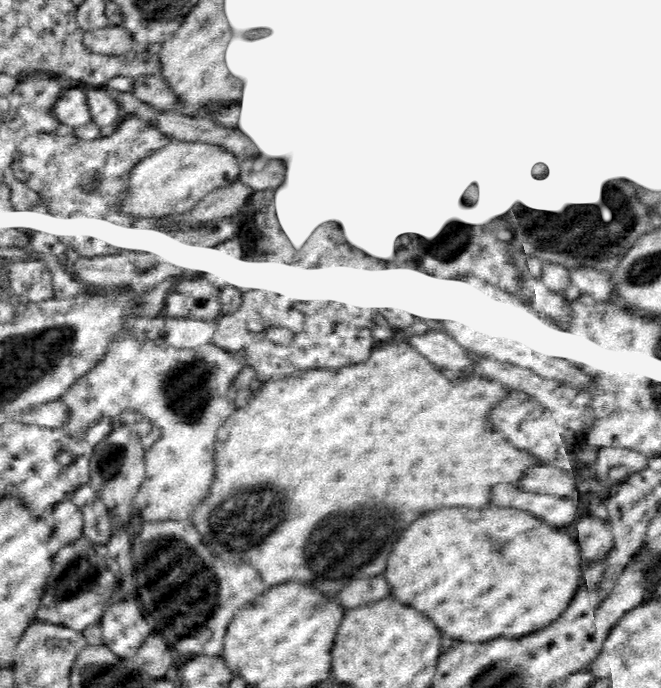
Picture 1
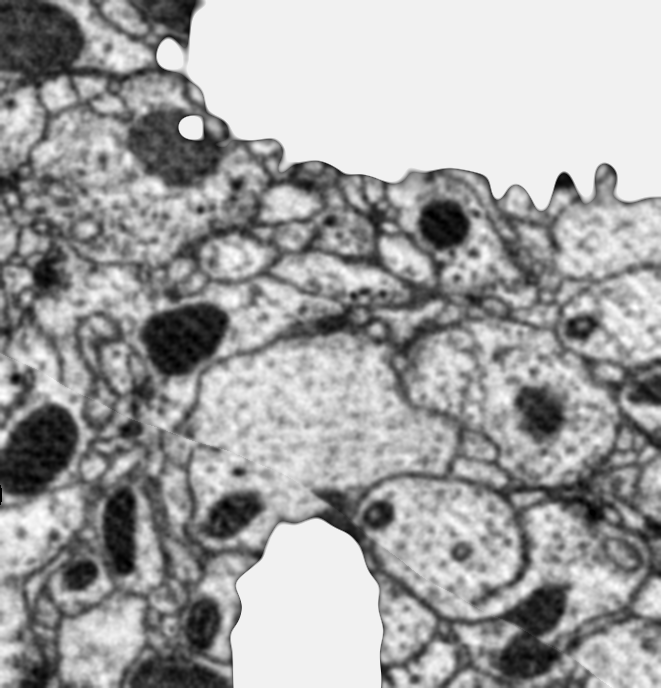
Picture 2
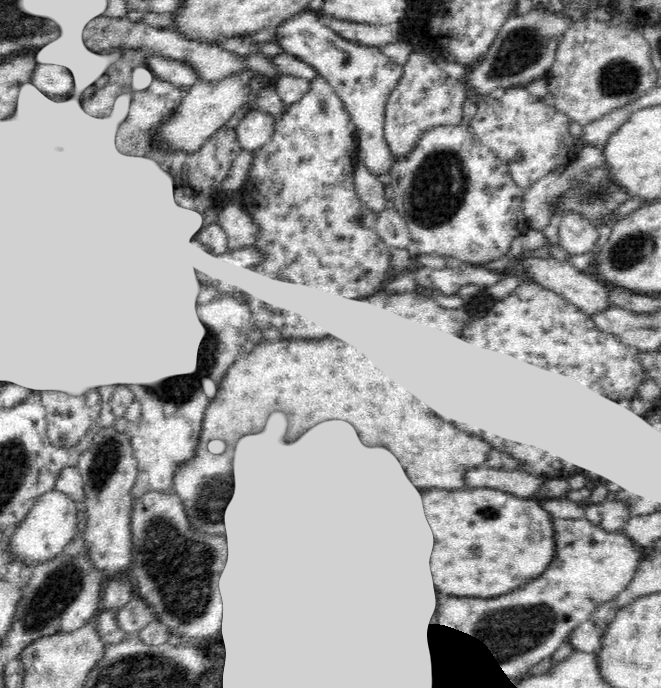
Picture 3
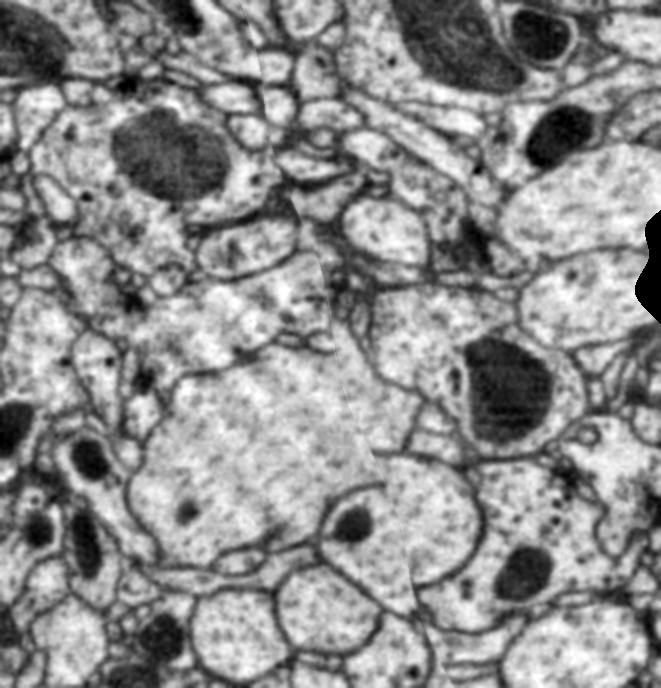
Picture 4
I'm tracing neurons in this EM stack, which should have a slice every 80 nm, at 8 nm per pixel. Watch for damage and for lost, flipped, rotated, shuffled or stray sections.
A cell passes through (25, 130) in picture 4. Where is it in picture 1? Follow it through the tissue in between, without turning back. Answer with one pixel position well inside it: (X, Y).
(72, 108)

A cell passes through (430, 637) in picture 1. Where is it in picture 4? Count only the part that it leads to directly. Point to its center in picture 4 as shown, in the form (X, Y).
(320, 611)

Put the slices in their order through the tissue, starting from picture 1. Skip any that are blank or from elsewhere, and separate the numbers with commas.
1, 3, 2, 4

